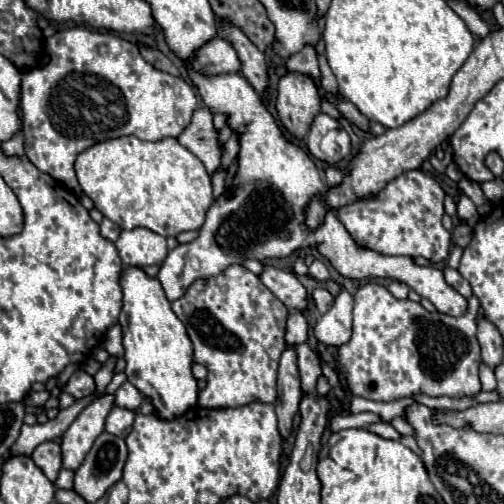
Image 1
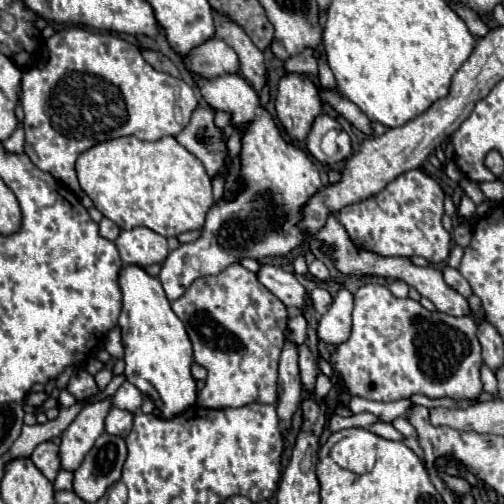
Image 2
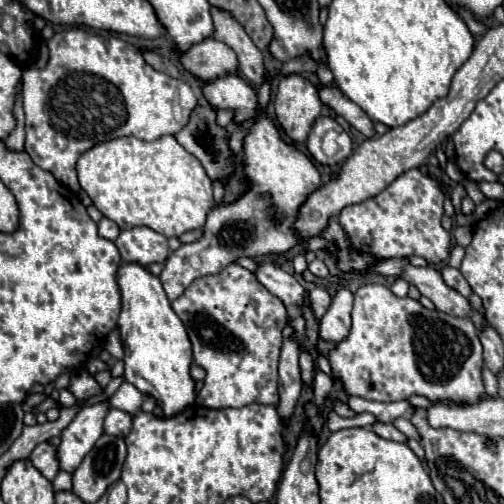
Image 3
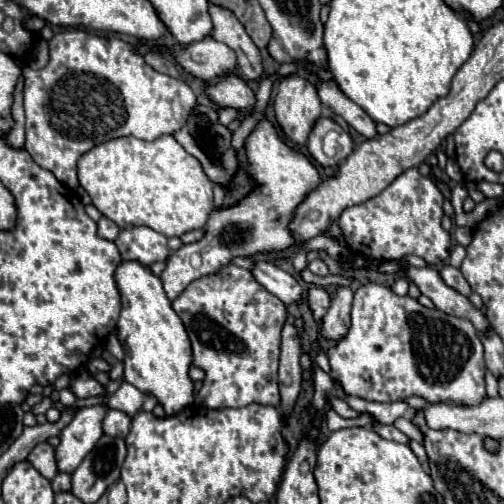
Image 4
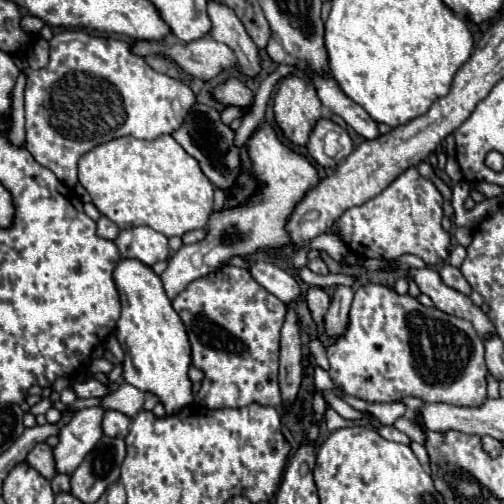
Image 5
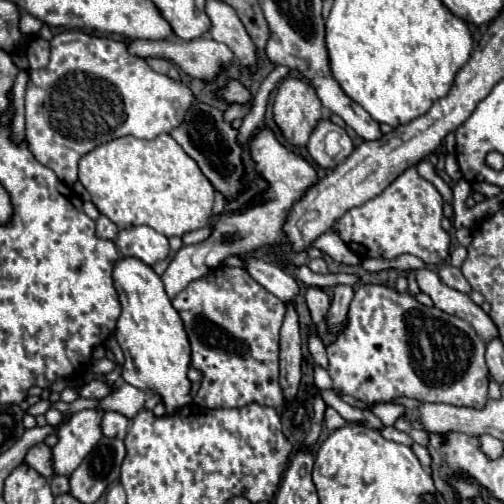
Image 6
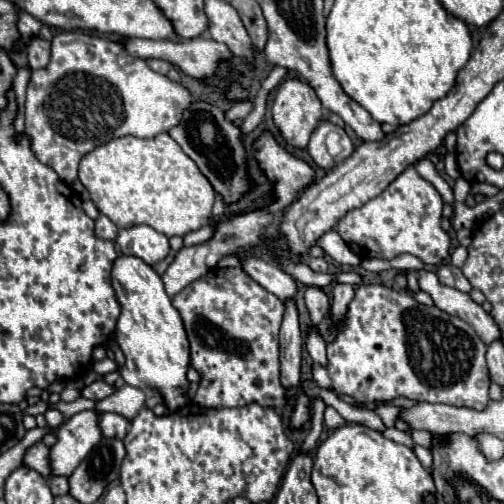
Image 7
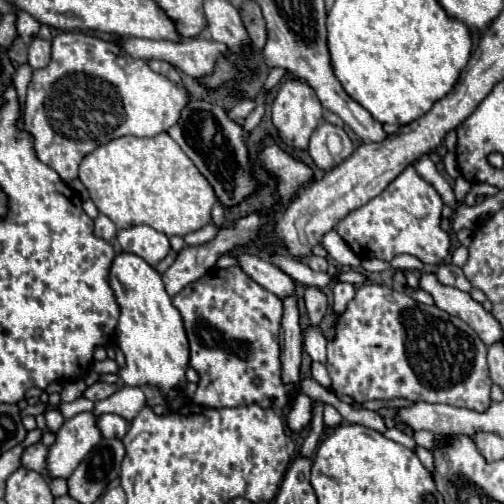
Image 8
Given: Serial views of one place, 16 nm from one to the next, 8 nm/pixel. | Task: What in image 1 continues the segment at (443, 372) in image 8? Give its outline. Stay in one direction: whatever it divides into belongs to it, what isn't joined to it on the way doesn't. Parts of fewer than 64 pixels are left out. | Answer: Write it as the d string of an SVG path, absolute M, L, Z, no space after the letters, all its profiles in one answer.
M372 282L364 284L354 294L352 336L346 344L338 348L336 372L344 376L346 386L354 396L362 396L376 402L390 402L414 394L450 396L450 398L476 396L482 390L478 378L478 366L482 364L482 358L480 358L480 344L476 340L478 310L480 310L480 300L476 296L468 300L468 312L464 316L454 318L442 312L428 312L426 308L420 306L420 302L412 302L408 298L398 300L388 292L386 286Z

